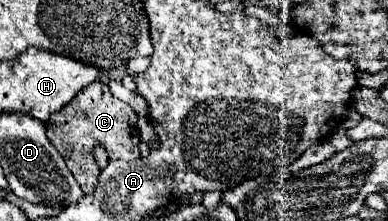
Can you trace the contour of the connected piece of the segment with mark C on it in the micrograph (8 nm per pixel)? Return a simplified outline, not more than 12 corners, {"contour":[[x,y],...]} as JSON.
{"contour":[[90,83],[50,115],[46,135],[84,195],[98,185],[94,147],[140,159],[134,109]]}

